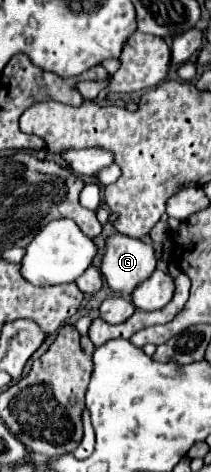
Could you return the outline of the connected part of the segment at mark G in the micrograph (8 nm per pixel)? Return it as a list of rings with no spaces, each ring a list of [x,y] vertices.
[[[113,235],[107,239],[101,273],[111,291],[129,297],[137,285],[147,281],[157,269],[157,257],[151,245],[127,235]]]

